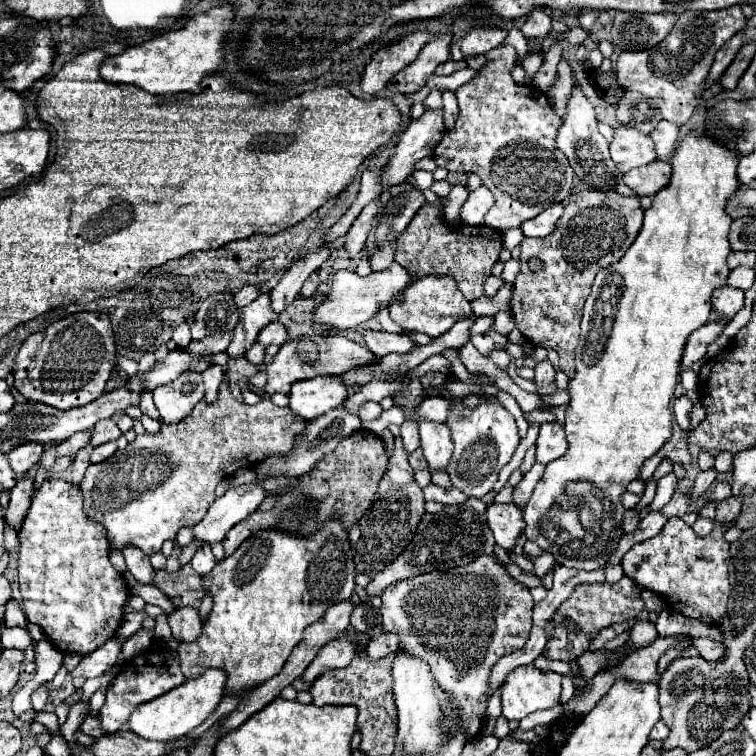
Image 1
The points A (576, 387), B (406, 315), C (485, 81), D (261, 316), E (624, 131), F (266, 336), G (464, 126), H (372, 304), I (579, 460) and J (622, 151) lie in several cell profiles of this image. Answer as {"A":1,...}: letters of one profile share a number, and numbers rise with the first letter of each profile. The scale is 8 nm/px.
{"A":1,"B":2,"C":3,"D":4,"E":5,"F":6,"G":3,"H":7,"I":1,"J":5}

